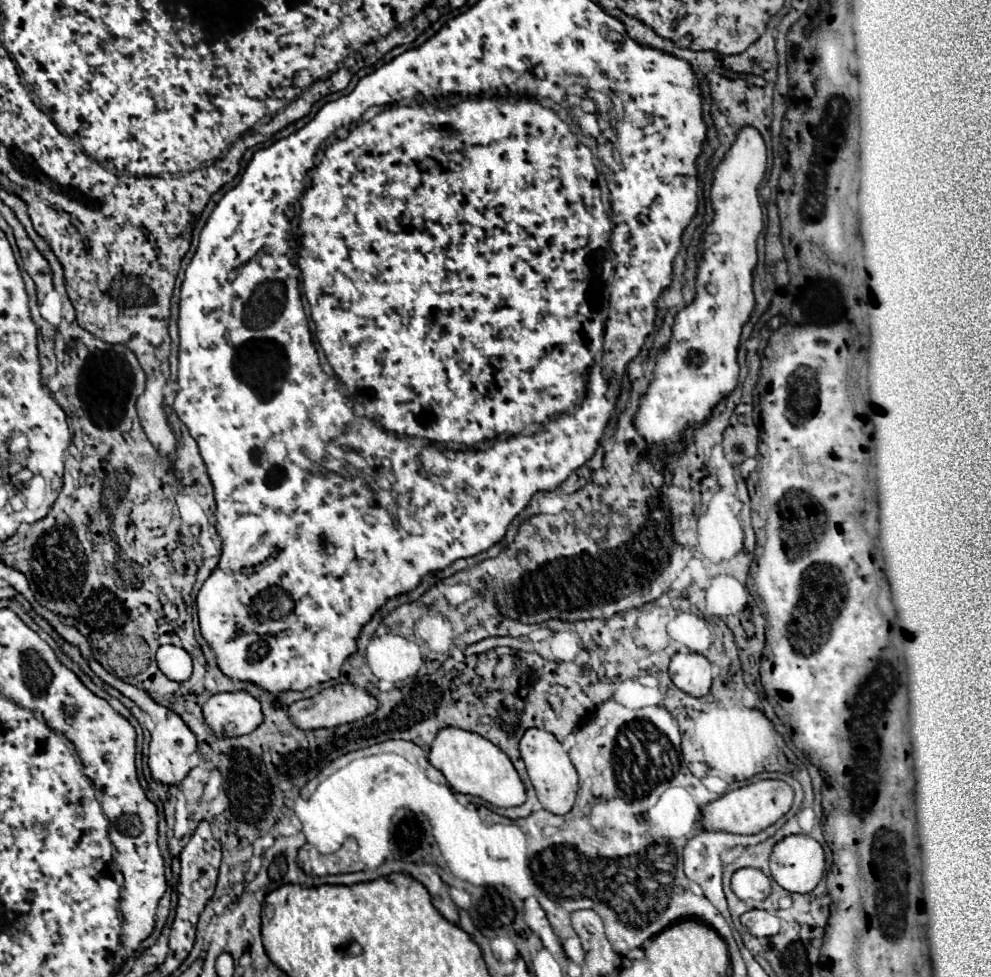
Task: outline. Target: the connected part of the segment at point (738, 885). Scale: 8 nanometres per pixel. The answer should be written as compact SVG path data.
M738 869L732 875L732 891L742 901L764 901L770 895L770 879L758 869Z

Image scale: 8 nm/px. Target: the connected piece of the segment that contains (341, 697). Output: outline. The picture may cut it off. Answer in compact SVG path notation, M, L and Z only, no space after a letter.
M340 683L334 687L322 689L312 699L302 699L302 701L292 703L288 707L288 717L298 729L314 731L314 729L322 729L322 727L338 727L338 725L346 725L346 723L364 719L366 715L376 711L376 705L378 705L378 701L370 693L366 693L364 689L358 689L350 683Z

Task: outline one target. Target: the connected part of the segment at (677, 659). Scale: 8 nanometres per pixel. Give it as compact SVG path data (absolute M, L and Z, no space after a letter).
M684 651L684 653L676 653L670 659L668 675L672 683L684 693L694 697L704 697L710 693L716 669L706 657Z

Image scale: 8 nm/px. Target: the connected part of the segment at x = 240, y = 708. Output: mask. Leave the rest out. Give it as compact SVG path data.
M218 693L202 707L204 723L220 737L240 737L256 729L262 721L260 701L250 693Z

